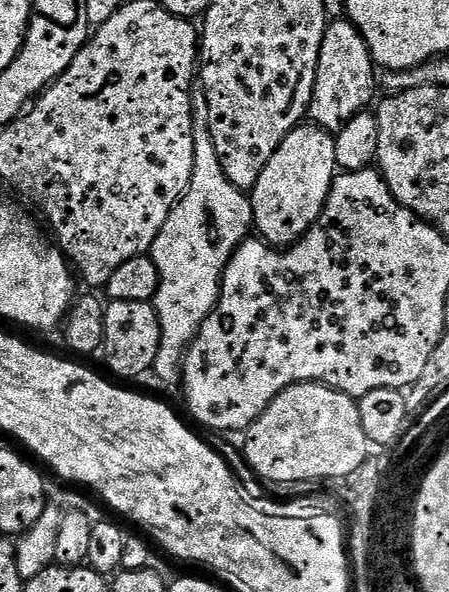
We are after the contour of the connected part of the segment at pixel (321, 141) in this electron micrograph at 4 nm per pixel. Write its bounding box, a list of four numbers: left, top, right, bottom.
[249,122,337,246]

